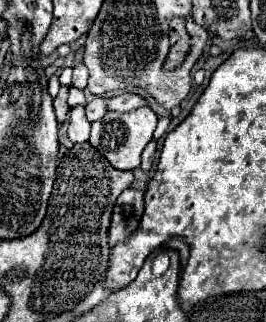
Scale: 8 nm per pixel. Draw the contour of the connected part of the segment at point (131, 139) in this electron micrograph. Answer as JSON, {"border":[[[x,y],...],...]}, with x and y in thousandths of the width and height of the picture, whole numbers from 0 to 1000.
{"border":[[[545,329],[515,335],[508,348],[455,354],[455,348],[410,348],[380,373],[350,379],[342,398],[342,453],[357,453],[440,528],[508,528],[530,509],[530,472],[553,453],[553,441],[575,429],[575,404],[590,391],[590,354]]]}

